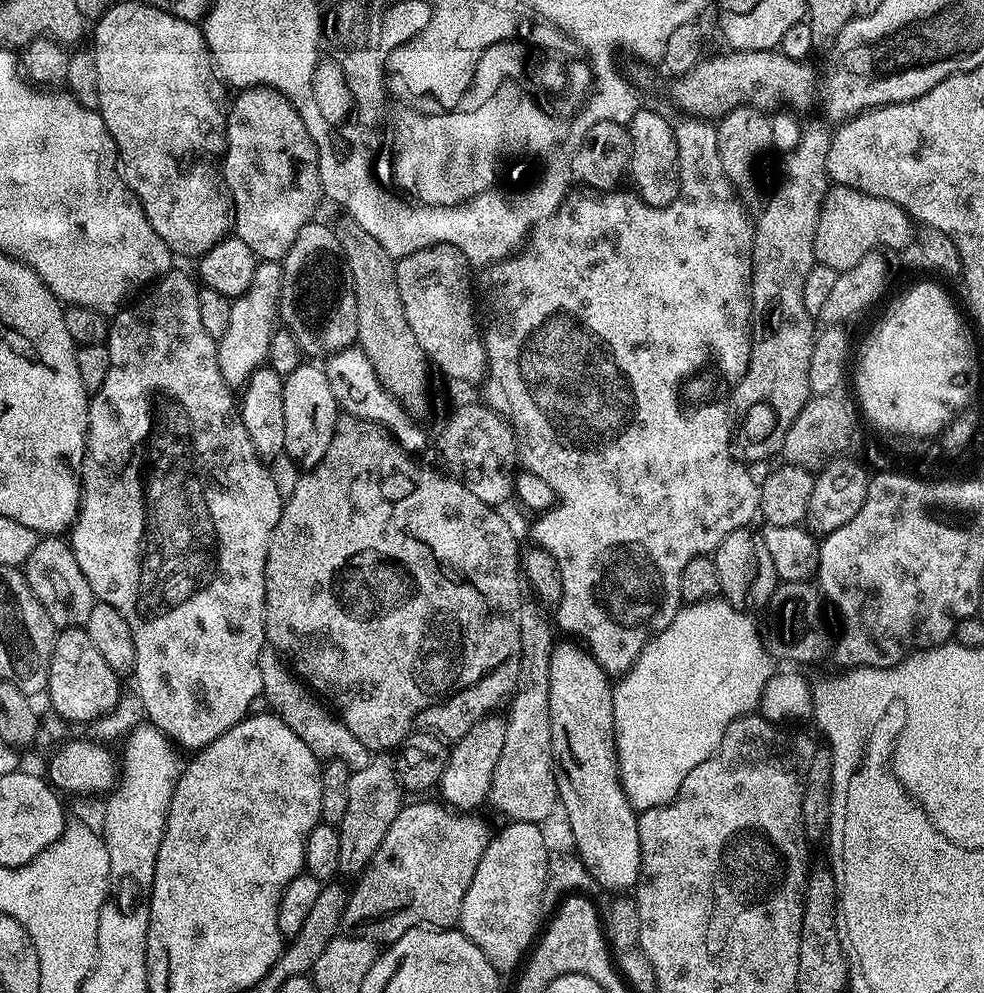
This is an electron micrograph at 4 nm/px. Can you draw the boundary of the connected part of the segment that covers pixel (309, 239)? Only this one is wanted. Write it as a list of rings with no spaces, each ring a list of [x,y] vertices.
[[[319,222],[302,226],[294,246],[282,261],[282,290],[278,320],[298,342],[308,358],[331,358],[357,343],[358,302],[354,298],[354,278],[335,231]]]

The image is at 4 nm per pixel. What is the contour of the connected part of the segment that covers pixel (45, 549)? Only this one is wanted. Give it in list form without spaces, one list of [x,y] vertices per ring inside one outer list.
[[[48,534],[37,539],[34,554],[30,554],[22,571],[34,598],[42,602],[56,629],[83,628],[90,618],[94,597],[86,574],[82,574],[82,566],[78,566],[78,558],[74,558],[71,543],[63,535]]]

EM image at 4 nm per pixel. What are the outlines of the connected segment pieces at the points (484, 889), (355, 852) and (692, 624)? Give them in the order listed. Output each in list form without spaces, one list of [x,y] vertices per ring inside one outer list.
[[[514,820],[503,826],[505,828],[496,837],[492,836],[484,846],[478,870],[474,870],[474,878],[464,895],[458,928],[470,942],[474,942],[474,946],[478,946],[478,950],[482,950],[482,954],[486,954],[490,965],[494,966],[497,972],[507,974],[512,971],[515,973],[521,967],[526,953],[537,939],[536,923],[540,920],[540,903],[545,903],[546,900],[544,887],[550,845],[544,841],[545,829],[539,824]]]
[[[369,759],[365,768],[357,768],[350,778],[350,802],[346,802],[346,814],[342,814],[339,842],[339,873],[344,876],[357,877],[364,871],[370,858],[386,838],[386,830],[390,830],[390,822],[399,814],[402,807],[400,792],[402,785],[396,779],[396,770],[391,759]]]
[[[723,598],[707,600],[701,604],[690,604],[681,607],[675,618],[670,622],[666,630],[662,630],[657,636],[653,636],[647,646],[642,650],[642,654],[633,664],[631,671],[625,673],[624,679],[615,687],[612,693],[614,702],[614,722],[616,723],[616,761],[620,764],[620,781],[624,787],[624,793],[628,795],[628,800],[632,807],[637,810],[646,808],[657,808],[663,804],[668,804],[678,794],[682,786],[682,778],[694,770],[702,762],[706,762],[715,754],[722,742],[722,734],[726,734],[726,726],[734,722],[739,716],[746,716],[755,713],[760,707],[760,699],[763,691],[767,688],[767,683],[774,675],[774,657],[766,647],[762,632],[756,629],[756,624],[751,615],[746,612],[739,612],[734,606],[730,606]]]

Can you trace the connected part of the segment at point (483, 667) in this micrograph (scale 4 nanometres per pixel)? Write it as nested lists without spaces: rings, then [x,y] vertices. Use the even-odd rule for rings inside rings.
[[[341,415],[336,421],[334,438],[330,438],[330,446],[326,446],[324,461],[300,474],[293,494],[284,500],[284,509],[280,512],[278,526],[268,547],[264,575],[267,643],[280,653],[293,673],[317,697],[323,698],[329,705],[340,707],[339,719],[372,754],[387,753],[384,752],[387,748],[395,749],[416,732],[430,732],[450,742],[464,737],[474,724],[487,719],[492,710],[502,708],[511,699],[516,690],[521,661],[518,618],[522,603],[522,544],[507,526],[509,517],[499,516],[493,505],[482,502],[482,498],[474,498],[474,494],[470,494],[470,490],[466,490],[466,486],[451,475],[439,476],[428,468],[419,468],[412,460],[415,459],[380,425],[356,416]],[[420,620],[424,620],[424,624],[436,624],[436,628],[432,628],[432,636],[440,636],[440,640],[428,640],[428,672],[424,672],[424,676],[416,676],[416,672],[412,672],[412,668],[416,668],[416,656],[420,656],[420,644],[424,644],[424,640],[420,640]],[[432,656],[448,656],[448,660],[432,660]],[[444,664],[448,664],[452,672],[436,672],[436,668],[444,668]]]

